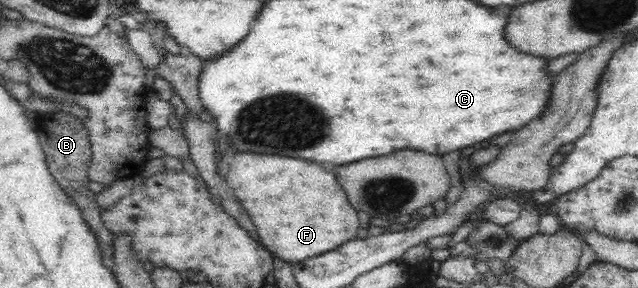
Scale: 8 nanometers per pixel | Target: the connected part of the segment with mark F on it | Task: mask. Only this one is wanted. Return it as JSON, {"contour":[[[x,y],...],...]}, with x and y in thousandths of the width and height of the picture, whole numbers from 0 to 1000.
{"contour":[[[371,535],[359,569],[356,646],[384,701],[387,729],[403,743],[397,778],[412,819],[411,847],[440,903],[467,913],[509,882],[556,823],[564,788],[560,736],[547,715],[541,667],[525,646],[525,611],[503,590],[500,569],[406,535]]]}

